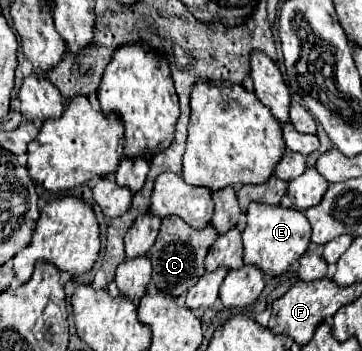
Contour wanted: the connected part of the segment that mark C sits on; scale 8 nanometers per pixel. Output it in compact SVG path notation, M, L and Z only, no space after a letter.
M165 218L161 222L161 230L157 236L155 246L151 248L149 260L153 264L153 278L151 278L151 290L169 294L173 298L181 298L187 294L191 286L199 282L199 278L205 274L203 260L209 252L209 246L217 240L215 228L209 224L203 230L193 230L189 224L185 224L181 218Z

